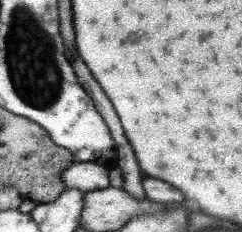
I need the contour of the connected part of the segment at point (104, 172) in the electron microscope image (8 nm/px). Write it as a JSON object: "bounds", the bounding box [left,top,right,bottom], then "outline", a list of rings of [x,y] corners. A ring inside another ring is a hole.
{"bounds":[60,162,111,191],"outline":[[[73,162],[60,175],[64,190],[95,191],[111,187],[109,169],[93,162]]]}

